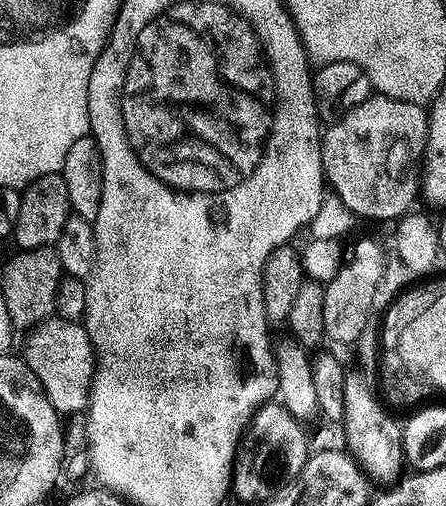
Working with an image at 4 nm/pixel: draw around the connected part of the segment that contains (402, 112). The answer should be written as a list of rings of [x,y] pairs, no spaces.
[[[377,92],[371,93],[368,100],[364,100],[364,104],[356,104],[356,108],[352,108],[343,118],[338,118],[334,122],[329,123],[325,127],[322,136],[322,172],[325,181],[332,189],[333,197],[340,199],[342,203],[356,216],[362,214],[366,218],[391,218],[397,220],[404,214],[411,213],[414,197],[417,199],[420,194],[420,163],[426,152],[426,138],[430,135],[430,120],[426,106],[417,106],[416,104],[408,104],[404,100],[396,100],[389,98],[386,94]]]

